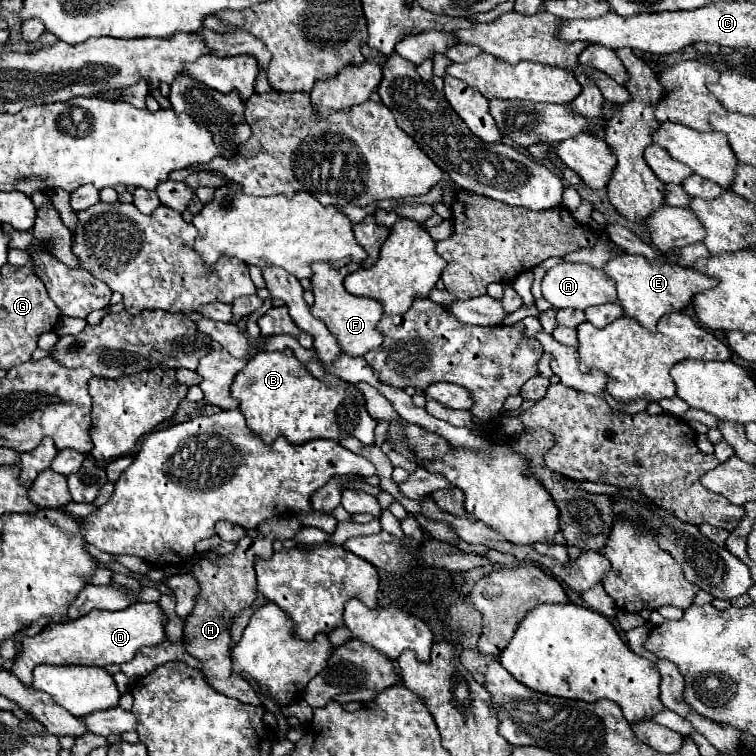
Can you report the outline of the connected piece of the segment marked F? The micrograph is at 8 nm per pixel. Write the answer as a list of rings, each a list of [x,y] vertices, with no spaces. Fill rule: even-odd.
[[[323,262],[313,264],[315,274],[311,278],[311,284],[313,284],[313,294],[315,294],[315,304],[311,306],[311,314],[327,324],[327,328],[337,338],[337,344],[343,348],[345,354],[365,356],[365,352],[377,350],[383,344],[383,336],[377,330],[377,324],[383,318],[383,304],[373,298],[353,296],[345,290],[343,280],[347,274],[351,274],[355,270],[359,270],[359,264],[347,264],[337,270]]]

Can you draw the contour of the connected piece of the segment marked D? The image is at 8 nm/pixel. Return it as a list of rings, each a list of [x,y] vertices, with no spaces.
[[[157,602],[149,604],[131,604],[125,610],[109,612],[109,610],[93,610],[77,620],[59,622],[45,626],[39,634],[29,636],[23,640],[23,652],[15,658],[13,674],[23,682],[31,684],[31,672],[39,664],[53,664],[53,666],[71,666],[71,664],[85,664],[85,666],[107,666],[107,664],[123,664],[133,660],[133,656],[145,646],[157,646],[165,642],[165,626],[169,618],[165,610]]]

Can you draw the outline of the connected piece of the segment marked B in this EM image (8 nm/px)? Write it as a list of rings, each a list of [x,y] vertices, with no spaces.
[[[291,350],[259,352],[235,376],[231,396],[239,400],[247,426],[261,436],[265,444],[273,444],[279,436],[291,444],[305,444],[315,438],[339,440],[353,436],[365,445],[373,444],[373,430],[377,422],[369,418],[364,396],[351,386],[327,388],[311,376]]]

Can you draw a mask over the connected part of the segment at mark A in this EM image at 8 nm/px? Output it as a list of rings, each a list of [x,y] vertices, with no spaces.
[[[557,264],[551,268],[545,278],[543,278],[543,298],[551,302],[553,308],[575,308],[575,310],[585,310],[589,306],[597,304],[607,304],[617,300],[615,284],[609,276],[605,276],[603,270],[591,268],[587,264]]]

